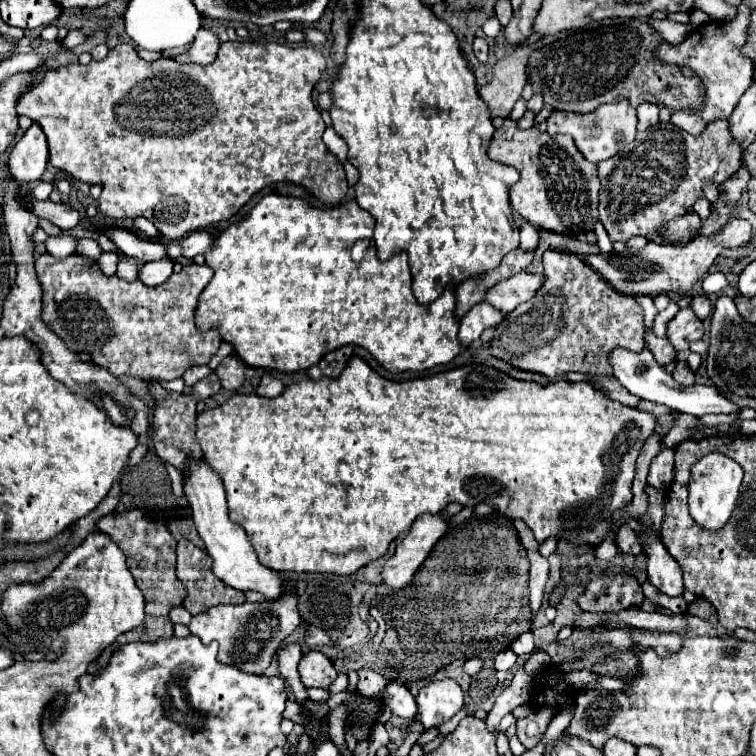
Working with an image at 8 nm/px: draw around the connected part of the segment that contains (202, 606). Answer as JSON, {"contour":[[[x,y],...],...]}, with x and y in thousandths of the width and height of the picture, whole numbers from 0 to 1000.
{"contour":[[[238,713],[235,716],[235,745],[233,745],[233,763],[246,774],[249,787],[243,792],[243,803],[254,811],[254,813],[265,813],[272,811],[278,803],[291,800],[291,798],[320,798],[323,787],[315,779],[302,776],[296,769],[291,769],[283,758],[280,758],[280,739],[275,737],[272,729],[262,726],[257,718]]]}

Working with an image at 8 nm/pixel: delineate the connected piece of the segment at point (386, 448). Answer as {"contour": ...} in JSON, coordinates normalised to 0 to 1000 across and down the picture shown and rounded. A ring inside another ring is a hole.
{"contour":[[[468,470],[458,480],[455,491],[447,499],[423,499],[421,504],[402,501],[397,507],[381,509],[365,528],[349,528],[339,520],[323,522],[312,520],[299,533],[275,541],[259,554],[259,583],[267,591],[270,610],[278,620],[294,628],[294,639],[302,660],[302,684],[307,692],[317,694],[344,745],[362,755],[410,755],[410,758],[444,758],[463,761],[489,742],[500,739],[513,729],[513,721],[537,702],[553,681],[558,679],[585,679],[593,665],[608,665],[614,671],[627,671],[632,660],[651,673],[661,676],[672,687],[690,687],[706,705],[709,716],[717,718],[725,710],[746,710],[757,726],[788,724],[807,702],[807,684],[815,673],[825,673],[836,663],[836,634],[841,604],[852,583],[865,573],[868,557],[862,546],[847,544],[841,538],[823,536],[810,530],[802,520],[786,515],[778,504],[754,507],[754,504],[730,504],[714,509],[709,504],[688,504],[675,496],[646,485],[646,483],[614,483],[574,493],[566,499],[540,501],[540,504],[516,504],[500,496],[479,472]]]}

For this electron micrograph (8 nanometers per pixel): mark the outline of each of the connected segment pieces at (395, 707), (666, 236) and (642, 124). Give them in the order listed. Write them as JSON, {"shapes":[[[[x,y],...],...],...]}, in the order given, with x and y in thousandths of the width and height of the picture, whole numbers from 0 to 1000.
{"shapes":[[[[524,901],[513,903],[513,909],[508,914],[508,930],[519,938],[521,946],[526,946],[532,951],[548,951],[553,946],[550,925],[540,914],[540,909],[534,909]]],[[[913,279],[878,295],[870,303],[870,311],[886,324],[910,324],[926,308],[926,300],[929,300],[929,290],[923,287],[921,279]]],[[[862,136],[844,139],[844,173],[852,173],[870,163],[870,142]]]]}

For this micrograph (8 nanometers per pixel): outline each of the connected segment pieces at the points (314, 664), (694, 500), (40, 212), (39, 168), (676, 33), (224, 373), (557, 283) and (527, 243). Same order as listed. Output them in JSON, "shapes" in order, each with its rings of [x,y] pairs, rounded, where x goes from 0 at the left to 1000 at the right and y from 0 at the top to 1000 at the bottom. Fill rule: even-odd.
{"shapes":[[[[407,861],[399,866],[397,872],[397,880],[394,880],[394,888],[397,888],[397,896],[399,896],[399,903],[410,911],[410,909],[426,909],[426,911],[434,911],[442,898],[444,898],[444,885],[439,880],[439,874],[426,864],[426,861]]],[[[944,598],[942,602],[929,604],[918,618],[915,618],[915,631],[913,631],[913,655],[910,655],[910,671],[915,687],[931,697],[931,700],[952,700],[974,673],[974,663],[979,655],[979,639],[981,639],[981,620],[974,610],[963,607],[955,599]]],[[[34,255],[32,258],[34,263],[40,263],[42,269],[42,279],[50,284],[50,287],[58,287],[63,292],[69,292],[71,298],[77,298],[82,306],[90,306],[90,303],[98,303],[101,298],[108,295],[108,284],[95,276],[93,271],[85,271],[85,269],[69,269],[66,263],[61,266],[50,266],[45,258]]],[[[42,163],[29,184],[19,192],[11,224],[24,242],[42,242],[50,239],[63,216],[63,189],[58,173],[50,163]]],[[[862,25],[860,33],[876,46],[878,54],[889,57],[889,60],[897,60],[899,54],[905,54],[905,46],[913,44],[913,33],[902,33],[902,30],[892,30],[892,28],[884,28],[884,25]]],[[[302,470],[286,485],[286,496],[291,499],[296,515],[315,515],[325,501],[325,483],[312,470]]],[[[722,332],[720,348],[720,374],[709,390],[672,414],[659,430],[653,448],[648,454],[651,470],[672,478],[675,483],[696,491],[712,491],[722,499],[743,499],[751,491],[783,493],[783,496],[810,496],[804,488],[804,467],[810,459],[828,459],[833,464],[852,462],[852,414],[839,393],[815,388],[780,351],[775,351],[765,337],[751,332]]],[[[696,292],[688,300],[688,327],[690,329],[706,329],[709,324],[712,324],[712,303]]]]}

